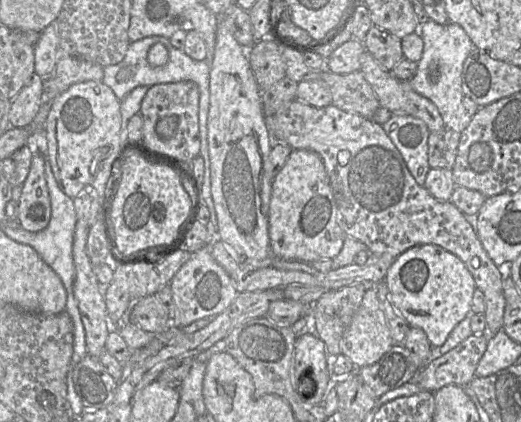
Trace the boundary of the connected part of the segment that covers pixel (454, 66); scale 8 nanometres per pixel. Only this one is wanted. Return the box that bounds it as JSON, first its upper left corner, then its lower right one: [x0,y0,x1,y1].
[406,19,477,133]

